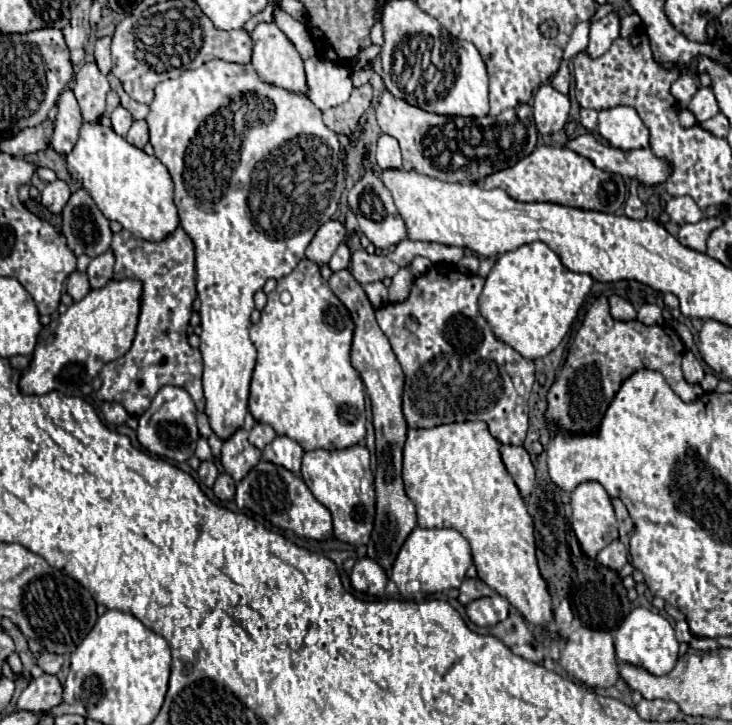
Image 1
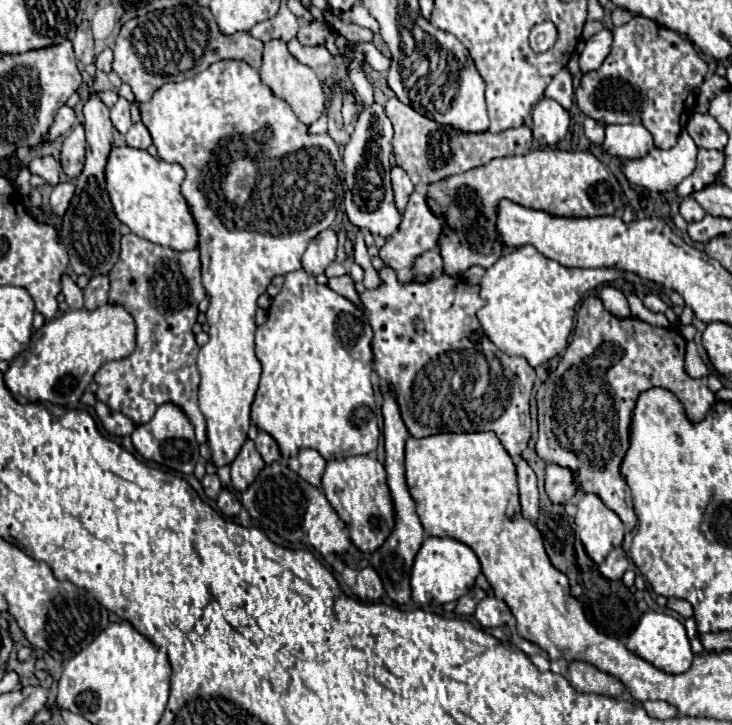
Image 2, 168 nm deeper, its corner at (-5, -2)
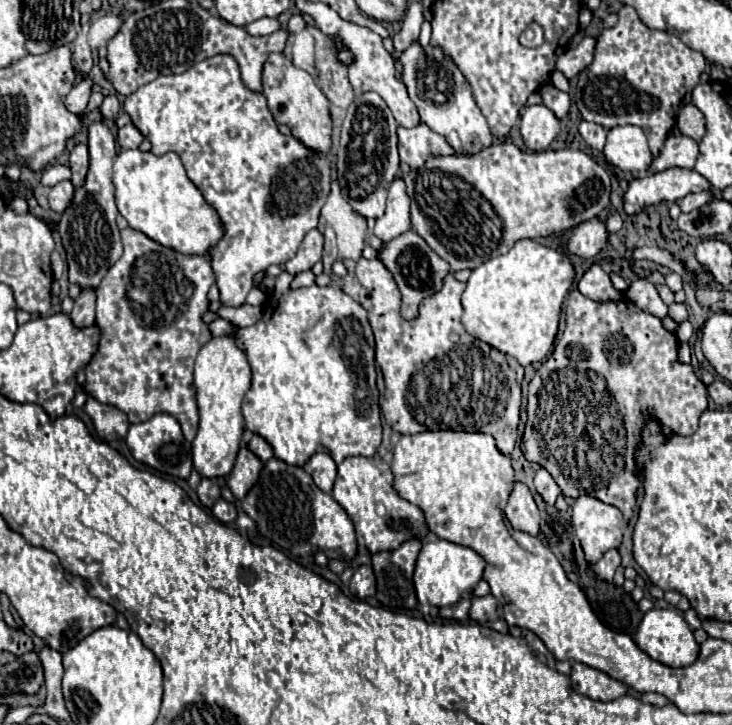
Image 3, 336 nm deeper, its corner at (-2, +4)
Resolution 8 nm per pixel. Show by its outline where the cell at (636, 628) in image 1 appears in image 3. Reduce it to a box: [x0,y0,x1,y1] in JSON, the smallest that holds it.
[634,608,700,668]

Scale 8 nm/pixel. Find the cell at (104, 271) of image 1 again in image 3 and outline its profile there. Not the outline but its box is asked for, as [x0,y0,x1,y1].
[70,290,96,328]

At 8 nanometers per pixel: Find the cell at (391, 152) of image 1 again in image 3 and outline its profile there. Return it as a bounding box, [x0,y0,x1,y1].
[374,178,410,242]

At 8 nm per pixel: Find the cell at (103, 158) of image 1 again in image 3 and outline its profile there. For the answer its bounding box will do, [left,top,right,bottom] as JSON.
[114,150,224,256]

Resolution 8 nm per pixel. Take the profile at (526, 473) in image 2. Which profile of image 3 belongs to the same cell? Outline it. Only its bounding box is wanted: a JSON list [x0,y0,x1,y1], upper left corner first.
[504,482,540,536]

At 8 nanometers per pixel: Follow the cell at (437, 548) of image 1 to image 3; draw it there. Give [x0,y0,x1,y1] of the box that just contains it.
[414,538,486,608]

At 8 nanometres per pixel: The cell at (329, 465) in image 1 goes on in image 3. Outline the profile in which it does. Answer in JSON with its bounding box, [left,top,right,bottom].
[332,458,432,554]

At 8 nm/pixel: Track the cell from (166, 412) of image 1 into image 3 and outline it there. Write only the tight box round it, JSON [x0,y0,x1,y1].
[126,414,192,480]

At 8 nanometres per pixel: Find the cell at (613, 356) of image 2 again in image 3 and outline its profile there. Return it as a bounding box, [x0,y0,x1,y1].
[522,290,708,522]

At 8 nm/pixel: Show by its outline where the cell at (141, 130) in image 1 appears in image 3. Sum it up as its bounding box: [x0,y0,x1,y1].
[118,124,144,150]

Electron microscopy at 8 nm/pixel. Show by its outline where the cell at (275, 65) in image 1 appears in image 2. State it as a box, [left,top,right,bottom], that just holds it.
[259,40,325,124]

